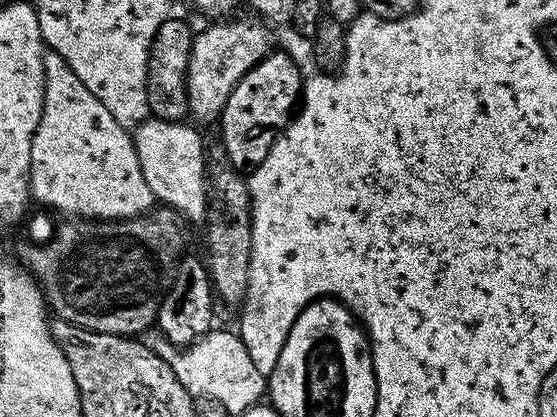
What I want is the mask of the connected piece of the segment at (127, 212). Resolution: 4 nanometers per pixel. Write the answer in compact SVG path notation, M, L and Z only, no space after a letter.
M47 50L44 54L46 70L46 92L44 93L44 109L40 117L40 125L36 125L36 133L32 137L32 161L30 162L30 194L46 207L55 207L58 211L66 211L67 216L84 219L131 219L137 215L145 215L155 206L156 200L152 189L148 189L148 181L144 181L144 173L140 173L140 161L136 157L136 149L131 132L122 127L92 93L84 86L84 81L72 73L68 61L55 51Z

